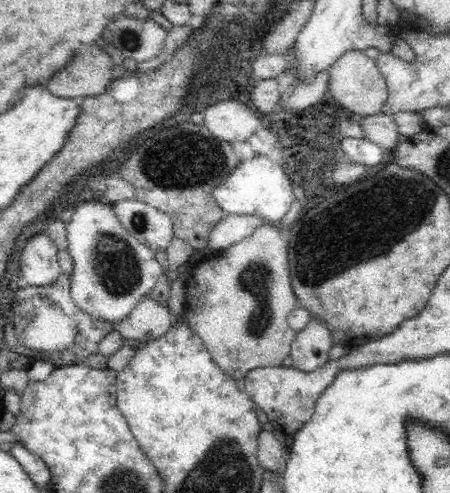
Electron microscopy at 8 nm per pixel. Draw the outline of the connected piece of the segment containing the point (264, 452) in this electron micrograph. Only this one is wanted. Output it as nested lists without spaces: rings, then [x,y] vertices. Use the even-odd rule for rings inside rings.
[[[262,426],[257,436],[257,459],[264,472],[280,473],[287,466],[287,459],[284,456],[283,446],[280,440],[272,435],[272,429]]]

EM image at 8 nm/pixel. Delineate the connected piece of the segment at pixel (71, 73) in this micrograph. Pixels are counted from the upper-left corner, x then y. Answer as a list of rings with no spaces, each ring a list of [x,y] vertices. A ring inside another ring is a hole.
[[[83,46],[74,61],[48,82],[48,90],[59,98],[72,99],[74,96],[96,96],[102,94],[110,82],[113,63],[101,49]]]

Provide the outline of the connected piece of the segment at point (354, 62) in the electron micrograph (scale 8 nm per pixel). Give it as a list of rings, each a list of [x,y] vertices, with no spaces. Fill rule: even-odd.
[[[349,50],[328,70],[330,74],[329,92],[332,100],[336,100],[345,110],[352,112],[354,118],[374,116],[384,111],[388,98],[387,83],[380,73],[375,60],[364,50]]]

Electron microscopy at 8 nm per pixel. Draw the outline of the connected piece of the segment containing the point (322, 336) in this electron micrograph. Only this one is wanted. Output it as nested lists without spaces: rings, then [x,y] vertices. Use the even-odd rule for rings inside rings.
[[[311,318],[308,324],[297,332],[291,346],[293,369],[309,373],[322,366],[333,346],[329,330],[319,320]]]

